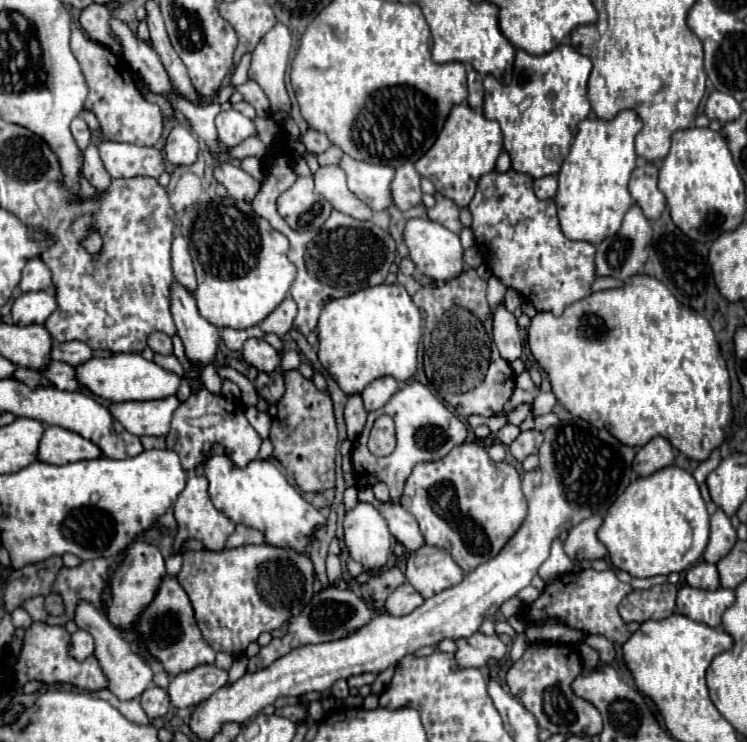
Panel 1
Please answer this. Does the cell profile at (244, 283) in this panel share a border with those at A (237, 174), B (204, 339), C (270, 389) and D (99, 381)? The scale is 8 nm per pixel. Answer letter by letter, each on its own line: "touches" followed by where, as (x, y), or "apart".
A: touches (238, 199)
B: touches (203, 316)
C: apart
D: apart

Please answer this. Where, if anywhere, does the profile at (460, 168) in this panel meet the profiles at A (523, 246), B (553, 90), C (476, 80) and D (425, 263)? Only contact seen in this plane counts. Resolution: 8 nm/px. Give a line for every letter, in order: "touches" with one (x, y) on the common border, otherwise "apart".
A: touches (477, 184)
B: touches (498, 124)
C: touches (471, 106)
D: apart

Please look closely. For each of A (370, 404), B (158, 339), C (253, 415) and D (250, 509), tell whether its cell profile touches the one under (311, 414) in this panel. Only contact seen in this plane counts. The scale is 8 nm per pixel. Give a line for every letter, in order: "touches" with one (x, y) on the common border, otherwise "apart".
A: apart
B: apart
C: touches (269, 427)
D: touches (278, 465)

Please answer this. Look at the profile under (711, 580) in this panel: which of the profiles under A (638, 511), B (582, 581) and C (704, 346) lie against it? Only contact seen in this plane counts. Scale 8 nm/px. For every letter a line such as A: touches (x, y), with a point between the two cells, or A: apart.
A: touches (693, 564)
B: apart
C: apart

